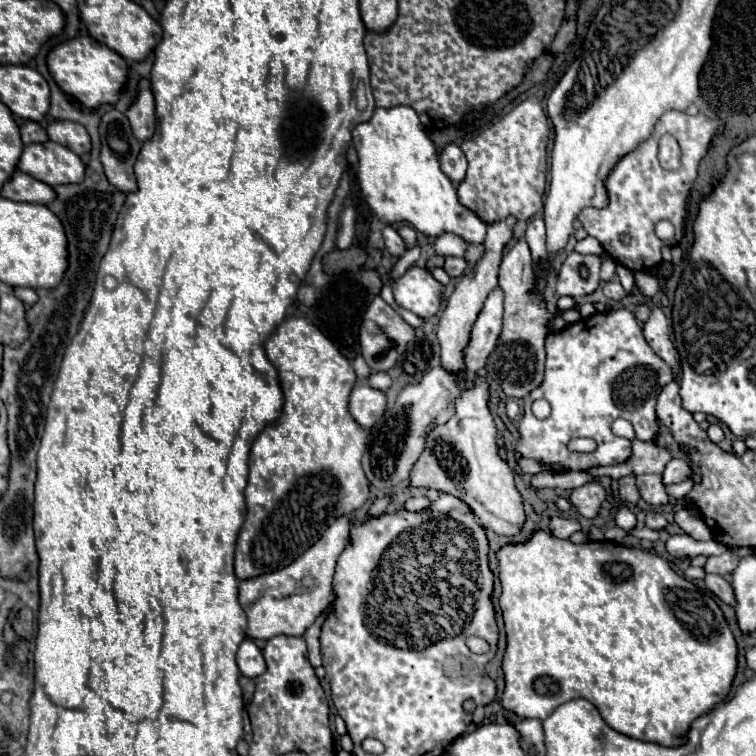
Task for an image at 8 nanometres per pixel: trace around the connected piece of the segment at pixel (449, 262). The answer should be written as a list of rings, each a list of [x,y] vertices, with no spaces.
[[[447,258],[443,268],[445,268],[445,272],[451,274],[451,276],[461,276],[463,270],[465,270],[465,266],[467,266],[467,262],[465,262],[463,258]]]

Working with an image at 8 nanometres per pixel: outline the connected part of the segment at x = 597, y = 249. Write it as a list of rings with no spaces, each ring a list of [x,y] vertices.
[[[587,236],[585,240],[581,240],[581,242],[575,244],[575,252],[579,252],[579,254],[597,254],[597,256],[601,256],[603,248],[601,248],[599,240],[595,240],[593,236]]]

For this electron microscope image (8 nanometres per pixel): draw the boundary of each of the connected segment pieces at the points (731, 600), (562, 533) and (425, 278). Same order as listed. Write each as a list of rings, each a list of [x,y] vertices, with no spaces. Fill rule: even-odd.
[[[707,574],[705,576],[705,584],[707,588],[717,596],[721,598],[723,602],[727,602],[729,606],[735,606],[737,600],[735,600],[735,592],[733,592],[733,586],[719,574]]]
[[[555,516],[551,520],[551,534],[555,538],[569,538],[573,532],[581,530],[579,522],[577,520],[569,520],[569,518],[561,518],[561,516]]]
[[[413,266],[393,284],[397,306],[411,310],[419,318],[431,318],[439,310],[443,286],[423,268]]]

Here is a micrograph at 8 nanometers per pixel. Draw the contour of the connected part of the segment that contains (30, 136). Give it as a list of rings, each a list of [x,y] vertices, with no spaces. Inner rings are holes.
[[[25,122],[21,126],[21,138],[23,138],[23,144],[35,144],[35,142],[47,142],[49,136],[47,136],[47,130],[39,124],[39,122]]]

